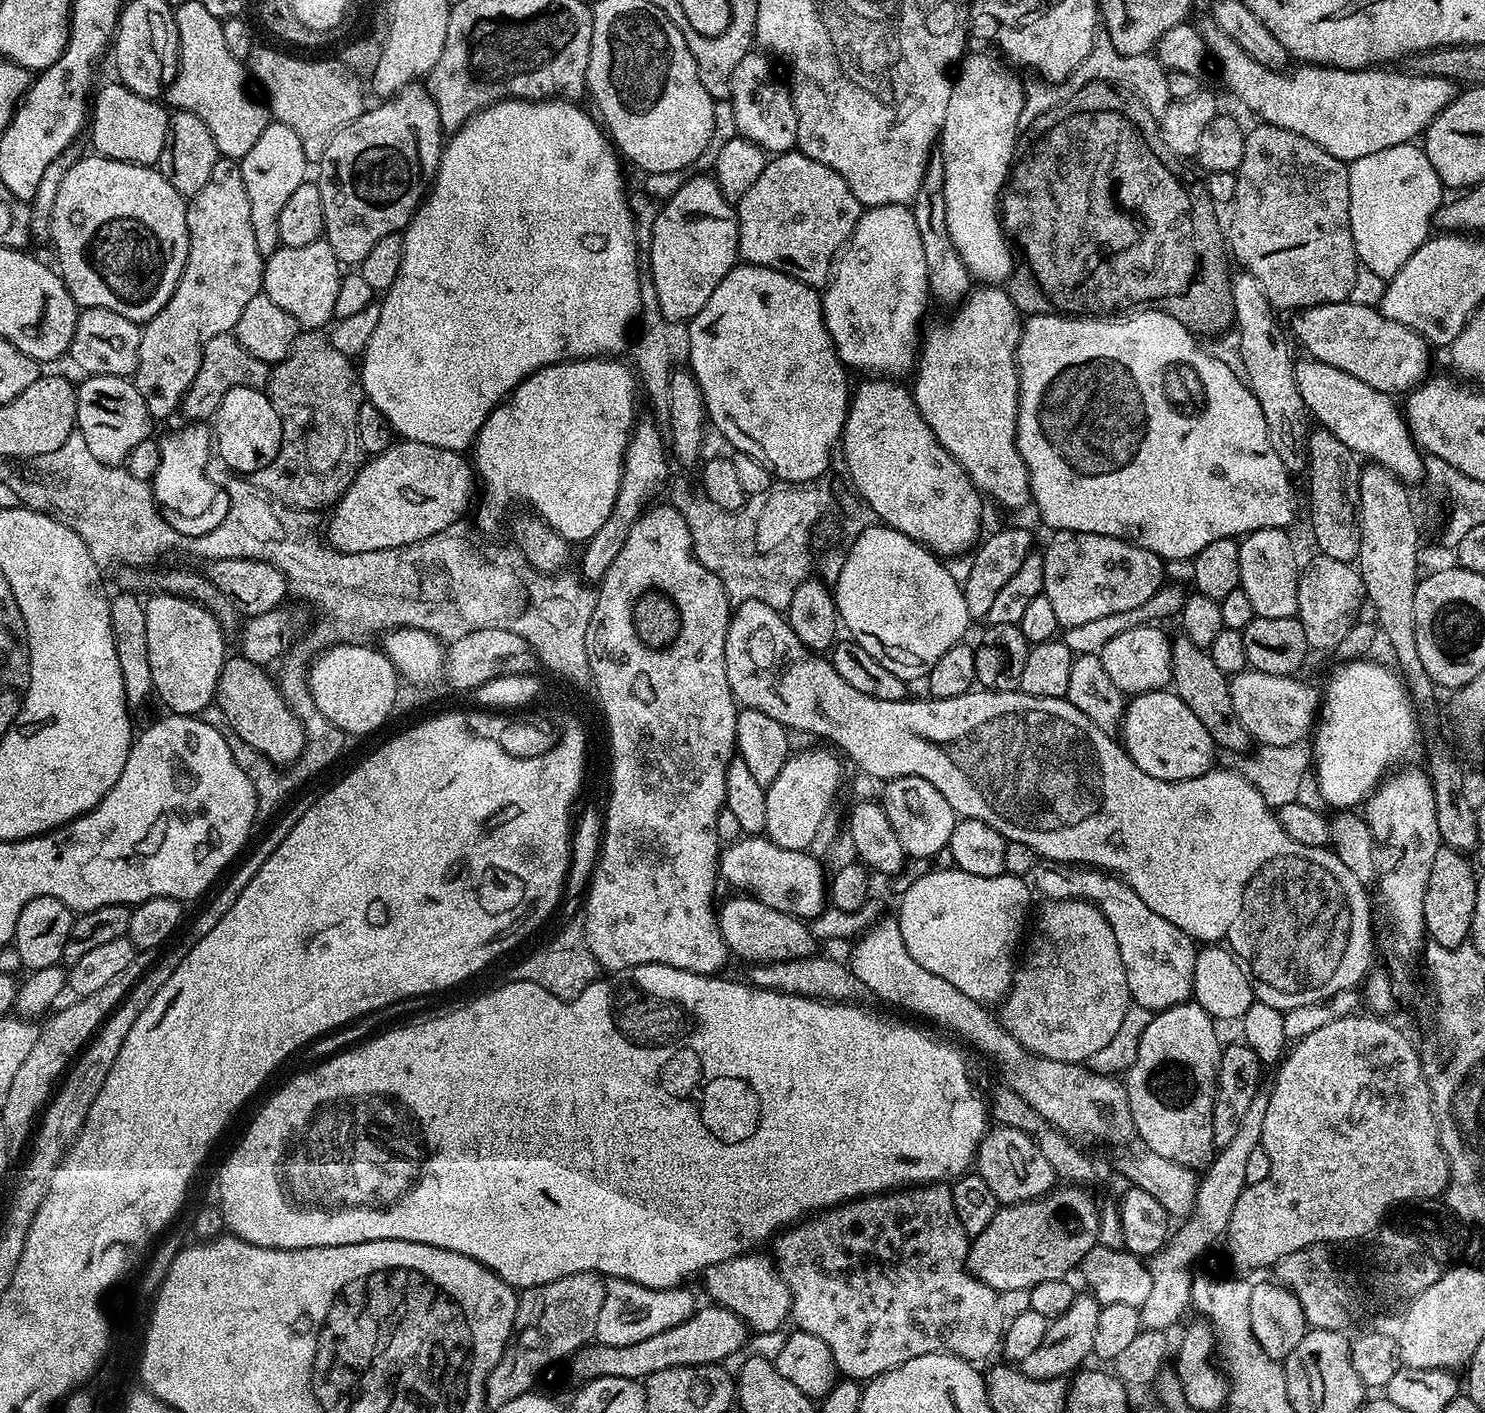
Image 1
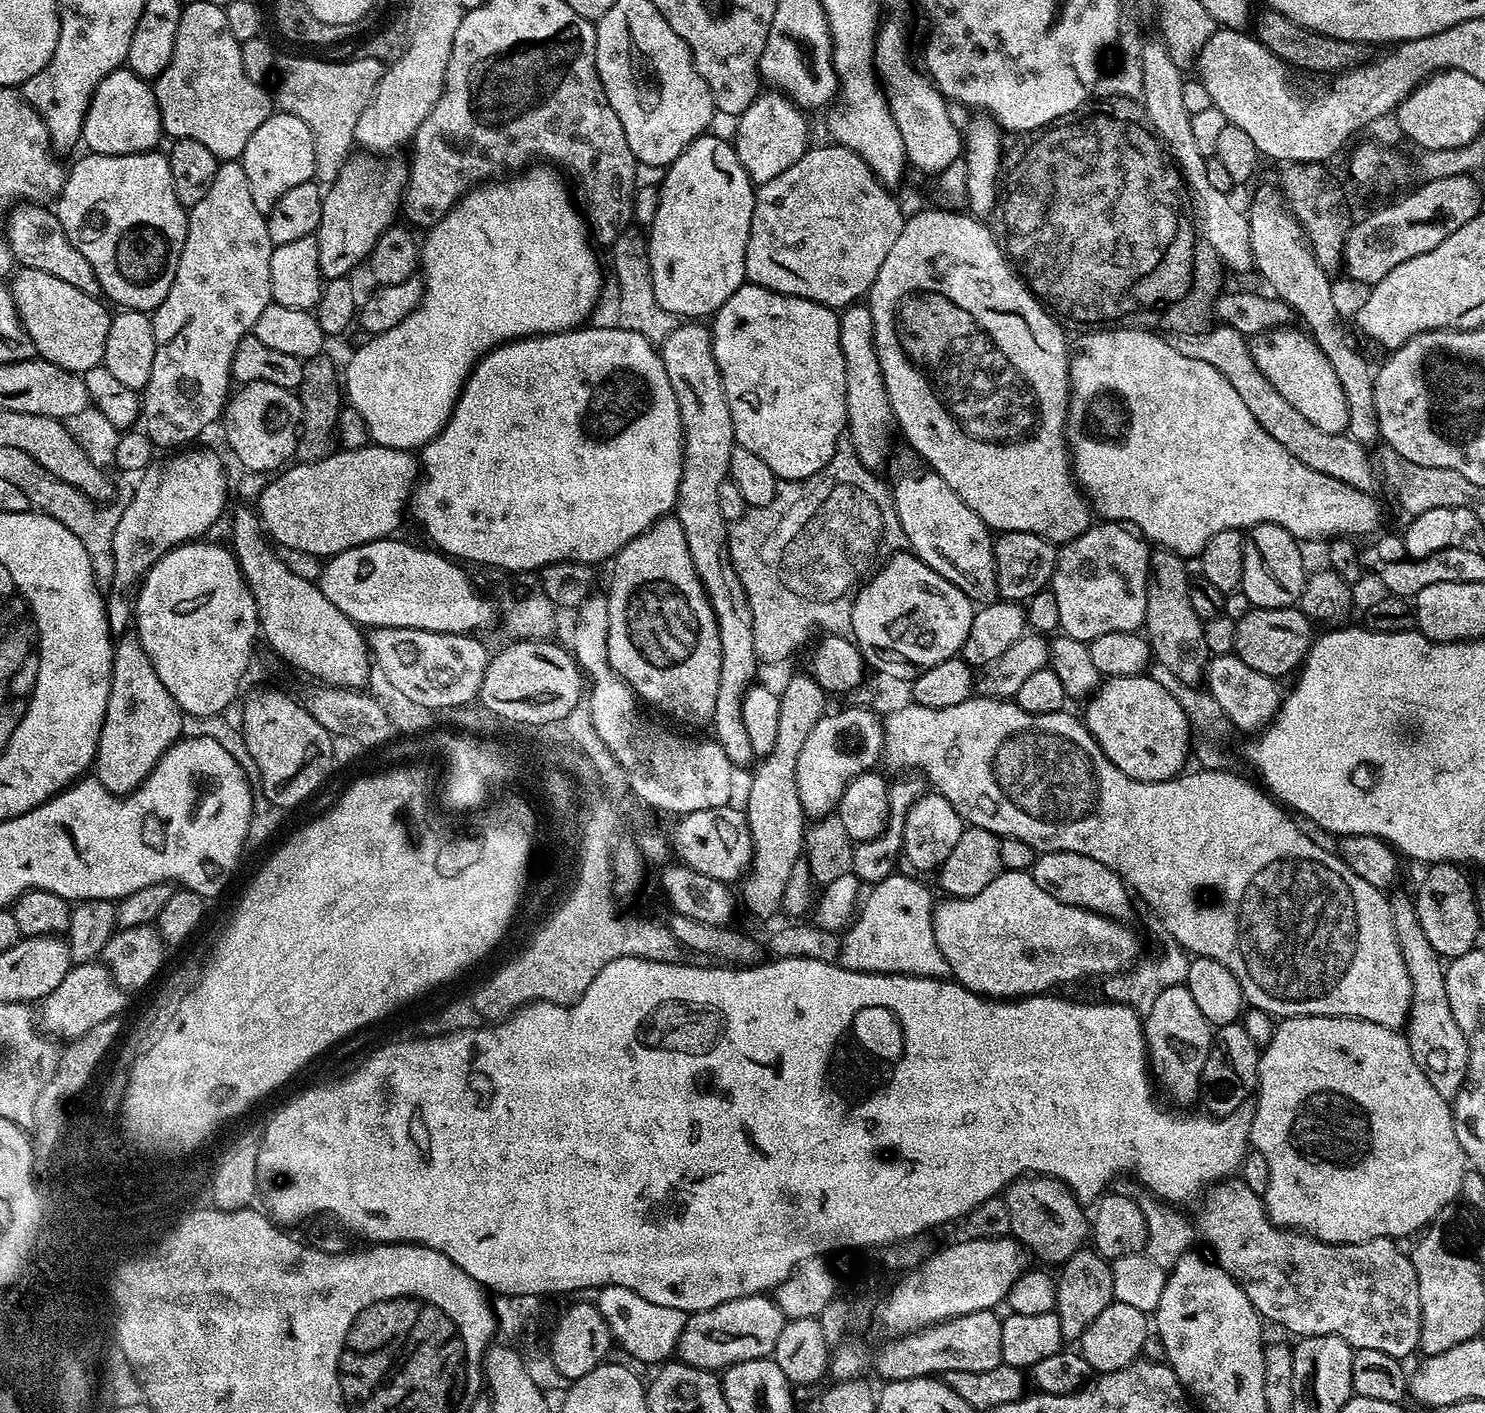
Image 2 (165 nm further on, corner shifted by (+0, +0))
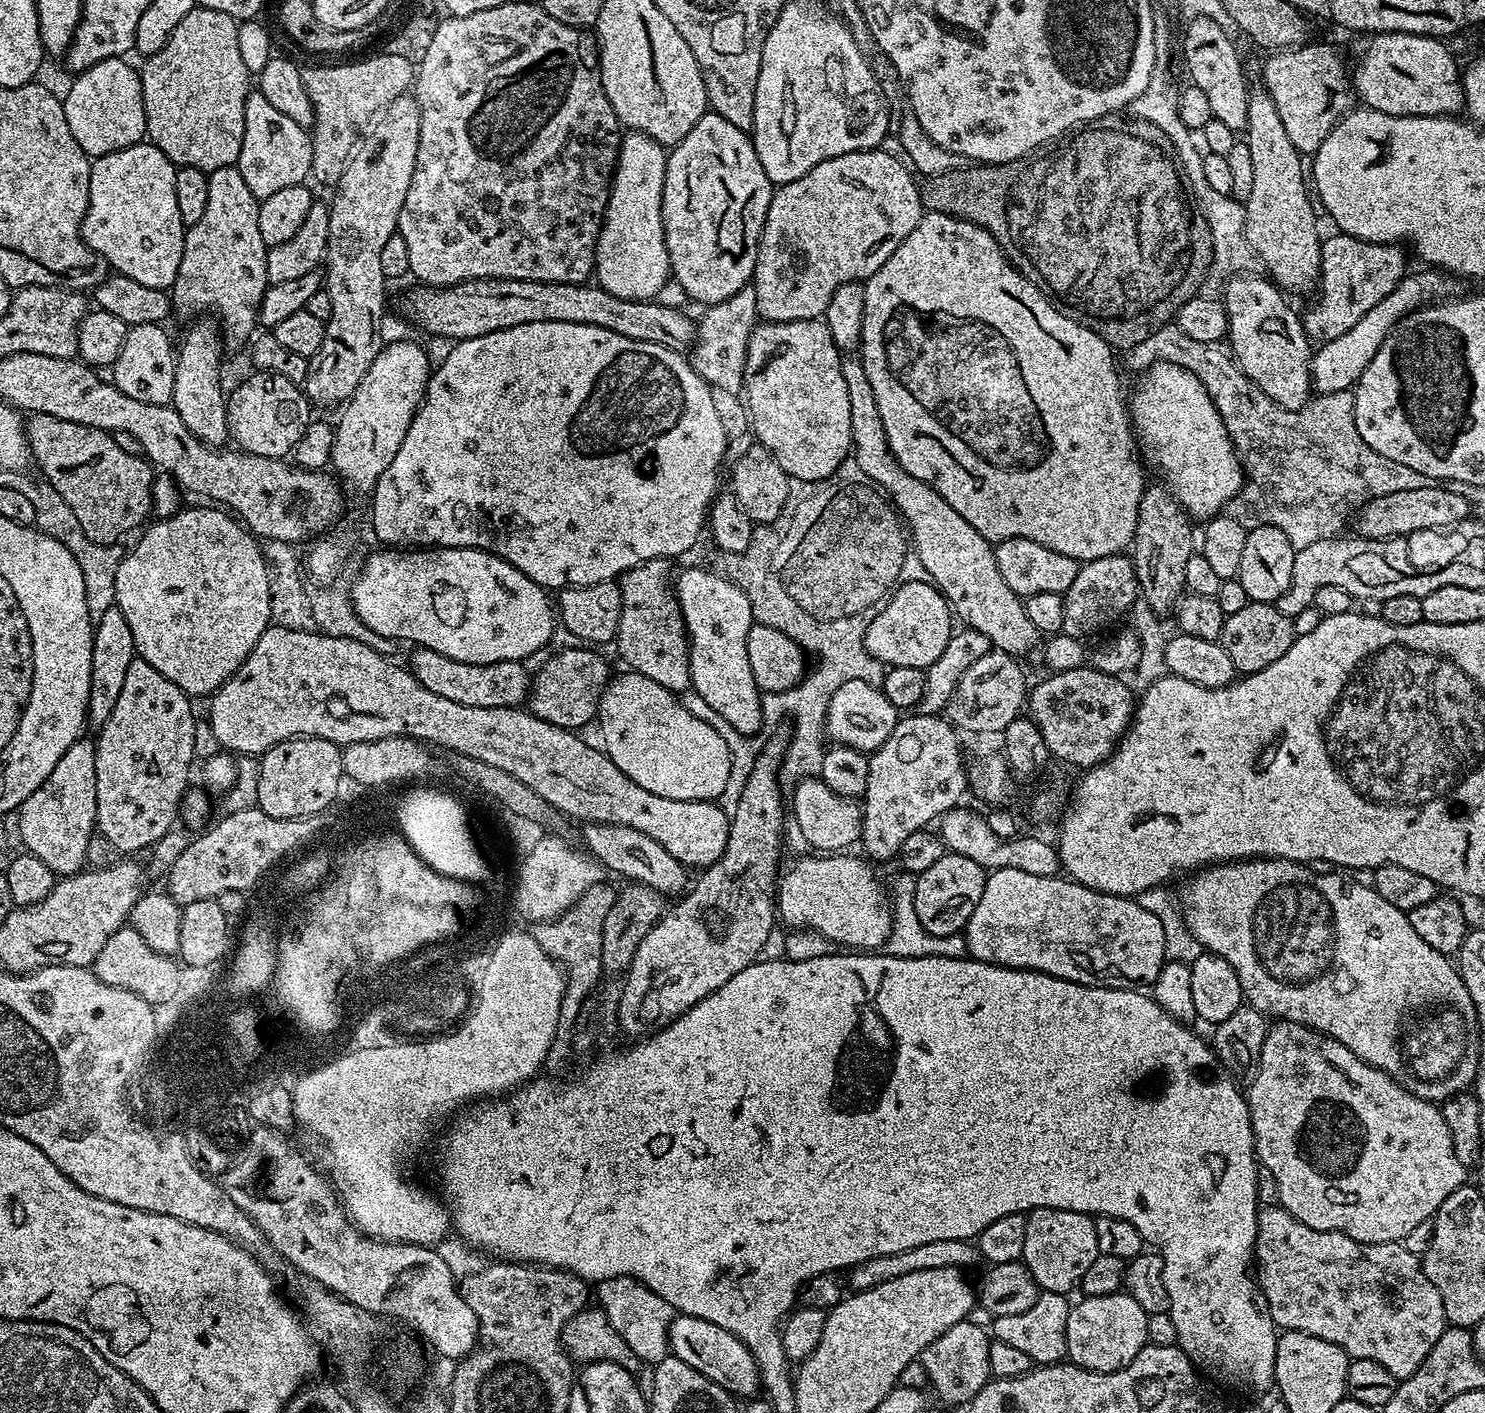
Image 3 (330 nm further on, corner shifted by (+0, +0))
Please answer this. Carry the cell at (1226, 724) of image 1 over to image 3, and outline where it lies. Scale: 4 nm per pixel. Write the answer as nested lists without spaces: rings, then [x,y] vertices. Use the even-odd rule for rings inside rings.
[[[1156,482],[1153,488],[1152,485],[1145,487],[1142,502],[1138,506],[1138,526],[1134,530],[1134,538],[1130,545],[1130,559],[1136,571],[1136,583],[1142,597],[1159,614],[1171,613],[1175,609],[1176,601],[1185,595],[1186,562],[1190,562],[1194,554],[1192,527],[1194,524],[1188,513],[1163,483]]]

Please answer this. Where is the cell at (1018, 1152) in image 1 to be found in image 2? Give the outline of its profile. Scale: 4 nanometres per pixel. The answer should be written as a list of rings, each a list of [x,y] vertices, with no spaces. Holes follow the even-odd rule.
[[[1031,1174],[1022,1176],[1004,1189],[1002,1198],[1010,1210],[1011,1235],[1019,1240],[1021,1244],[1027,1246],[1035,1259],[1037,1256],[1038,1259],[1045,1260],[1048,1264],[1062,1266],[1076,1251],[1085,1247],[1090,1236],[1089,1213],[1087,1211],[1084,1213],[1085,1205],[1076,1199],[1071,1188],[1064,1185],[1061,1180]]]

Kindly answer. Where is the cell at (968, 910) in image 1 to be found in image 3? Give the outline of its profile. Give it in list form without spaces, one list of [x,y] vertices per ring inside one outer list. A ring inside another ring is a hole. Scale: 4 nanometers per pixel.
[[[998,868],[989,871],[987,878],[982,898],[978,898],[978,906],[974,906],[974,914],[970,914],[970,922],[962,933],[971,959],[1003,968],[1025,968],[1050,974],[1091,988],[1144,990],[1155,984],[1158,974],[1164,969],[1166,934],[1162,922],[1149,910],[1144,910],[1135,899],[1111,896],[1060,874],[1039,876],[1026,874],[1026,870]]]

